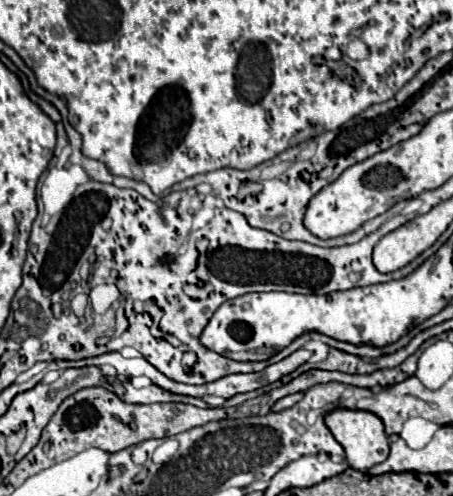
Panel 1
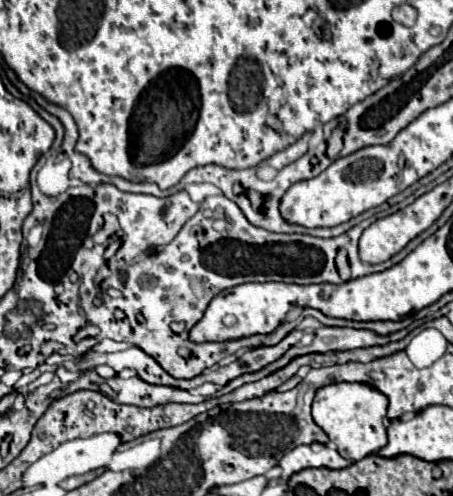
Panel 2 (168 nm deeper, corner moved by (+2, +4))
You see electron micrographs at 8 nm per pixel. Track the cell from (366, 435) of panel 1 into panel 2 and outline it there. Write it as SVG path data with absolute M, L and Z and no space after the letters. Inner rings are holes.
M329 384L317 390L313 400L313 420L319 428L325 430L331 442L337 444L337 450L347 460L361 460L365 456L377 454L385 442L387 432L383 426L383 418L387 412L387 398L371 388L369 384Z

